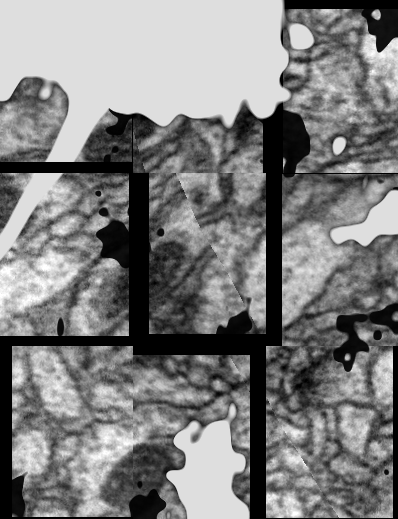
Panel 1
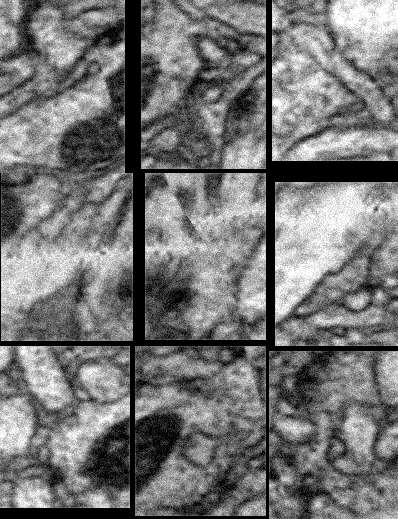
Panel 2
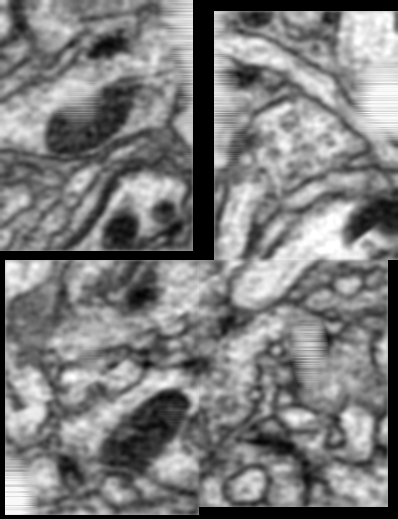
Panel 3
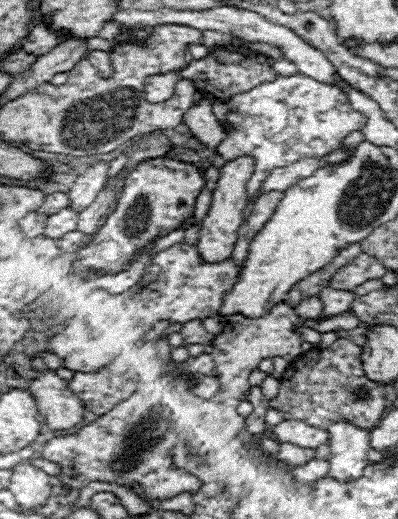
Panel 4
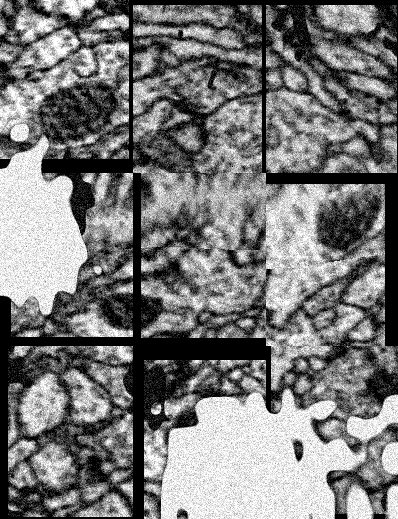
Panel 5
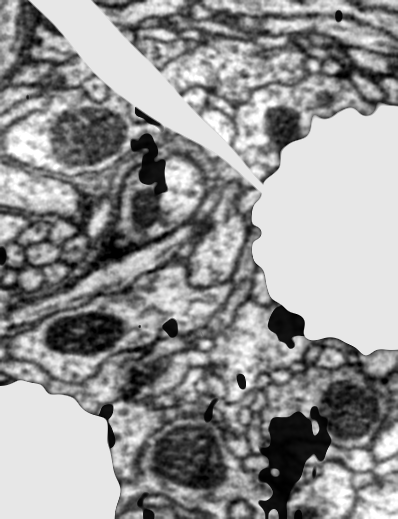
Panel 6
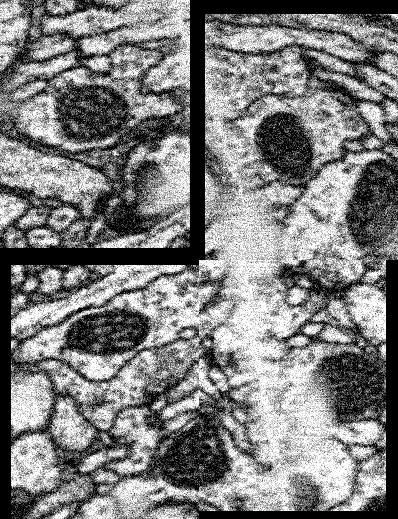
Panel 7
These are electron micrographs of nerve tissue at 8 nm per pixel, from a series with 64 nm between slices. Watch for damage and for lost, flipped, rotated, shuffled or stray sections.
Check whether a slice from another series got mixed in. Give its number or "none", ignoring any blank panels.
none

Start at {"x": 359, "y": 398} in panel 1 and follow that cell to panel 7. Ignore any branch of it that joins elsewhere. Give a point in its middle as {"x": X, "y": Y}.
{"x": 342, "y": 381}

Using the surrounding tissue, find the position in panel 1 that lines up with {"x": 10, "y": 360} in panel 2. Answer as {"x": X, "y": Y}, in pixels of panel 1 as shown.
{"x": 26, "y": 379}

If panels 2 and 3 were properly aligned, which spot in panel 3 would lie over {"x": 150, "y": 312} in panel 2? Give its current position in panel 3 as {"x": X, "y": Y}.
{"x": 117, "y": 310}

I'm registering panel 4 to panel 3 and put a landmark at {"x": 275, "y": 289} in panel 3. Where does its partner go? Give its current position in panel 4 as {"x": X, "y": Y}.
{"x": 266, "y": 302}

